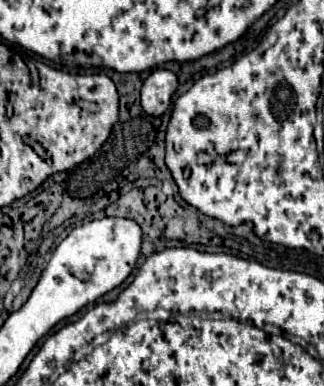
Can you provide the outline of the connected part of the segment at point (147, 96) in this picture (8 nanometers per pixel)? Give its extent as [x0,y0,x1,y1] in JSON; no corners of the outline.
[142,70,178,116]

